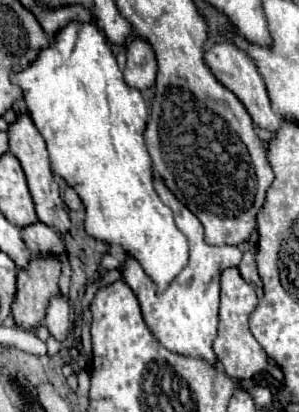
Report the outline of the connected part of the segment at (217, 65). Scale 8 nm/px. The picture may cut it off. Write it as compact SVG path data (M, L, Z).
M217 43L213 45L207 53L205 53L205 63L209 65L209 69L213 71L213 75L227 87L231 89L239 99L241 103L245 105L245 109L249 111L253 123L261 129L267 129L271 133L277 133L283 125L283 119L271 109L271 103L269 103L269 95L267 95L267 87L265 87L265 81L261 79L261 73L257 69L257 65L253 63L253 59L243 51L239 49L237 45L233 43Z

